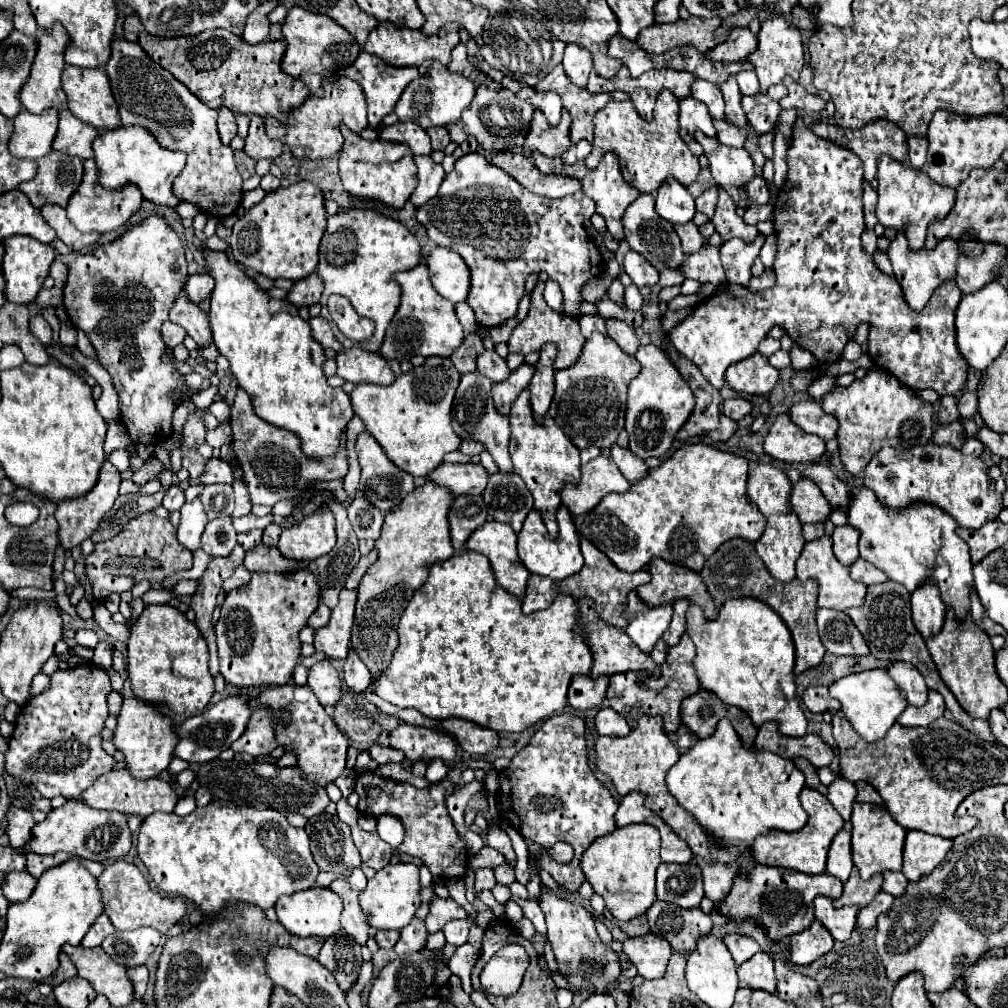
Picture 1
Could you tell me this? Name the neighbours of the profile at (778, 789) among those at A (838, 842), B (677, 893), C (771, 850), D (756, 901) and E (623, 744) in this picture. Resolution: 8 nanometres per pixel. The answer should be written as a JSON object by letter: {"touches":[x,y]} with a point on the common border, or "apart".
{"A":"apart","B":{"touches":[701,875]},"C":{"touches":[786,831]},"D":{"touches":[729,891]},"E":{"touches":[688,812]}}

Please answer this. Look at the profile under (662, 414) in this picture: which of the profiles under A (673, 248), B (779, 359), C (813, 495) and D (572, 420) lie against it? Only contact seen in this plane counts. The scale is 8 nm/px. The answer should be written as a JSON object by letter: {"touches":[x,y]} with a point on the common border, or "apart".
{"A":"apart","B":"apart","C":"apart","D":{"touches":[628,388]}}

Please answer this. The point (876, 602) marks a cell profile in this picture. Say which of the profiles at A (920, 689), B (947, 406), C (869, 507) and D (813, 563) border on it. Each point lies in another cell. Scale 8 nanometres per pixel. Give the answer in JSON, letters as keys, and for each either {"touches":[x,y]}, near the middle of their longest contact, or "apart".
{"A":{"touches":[914,667]},"B":"apart","C":{"touches":[901,584]},"D":{"touches":[859,605]}}

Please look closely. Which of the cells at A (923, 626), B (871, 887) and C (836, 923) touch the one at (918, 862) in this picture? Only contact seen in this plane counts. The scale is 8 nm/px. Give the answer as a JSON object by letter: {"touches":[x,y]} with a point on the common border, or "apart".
{"A":"apart","B":"apart","C":"apart"}

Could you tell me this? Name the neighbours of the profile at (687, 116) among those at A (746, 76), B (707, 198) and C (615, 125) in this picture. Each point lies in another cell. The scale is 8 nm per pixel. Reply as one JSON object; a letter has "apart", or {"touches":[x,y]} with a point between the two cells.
{"A":"apart","B":"apart","C":{"touches":[678,123]}}

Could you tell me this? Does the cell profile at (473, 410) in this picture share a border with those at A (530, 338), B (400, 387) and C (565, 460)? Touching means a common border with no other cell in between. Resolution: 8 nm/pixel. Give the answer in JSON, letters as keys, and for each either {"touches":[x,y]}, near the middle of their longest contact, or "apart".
{"A":"apart","B":{"touches":[451,411]},"C":{"touches":[509,444]}}

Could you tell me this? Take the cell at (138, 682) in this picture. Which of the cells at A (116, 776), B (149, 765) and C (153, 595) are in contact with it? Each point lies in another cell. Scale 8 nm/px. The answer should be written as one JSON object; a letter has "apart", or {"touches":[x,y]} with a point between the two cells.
{"A":"apart","B":{"touches":[151,704]},"C":{"touches":[155,604]}}

